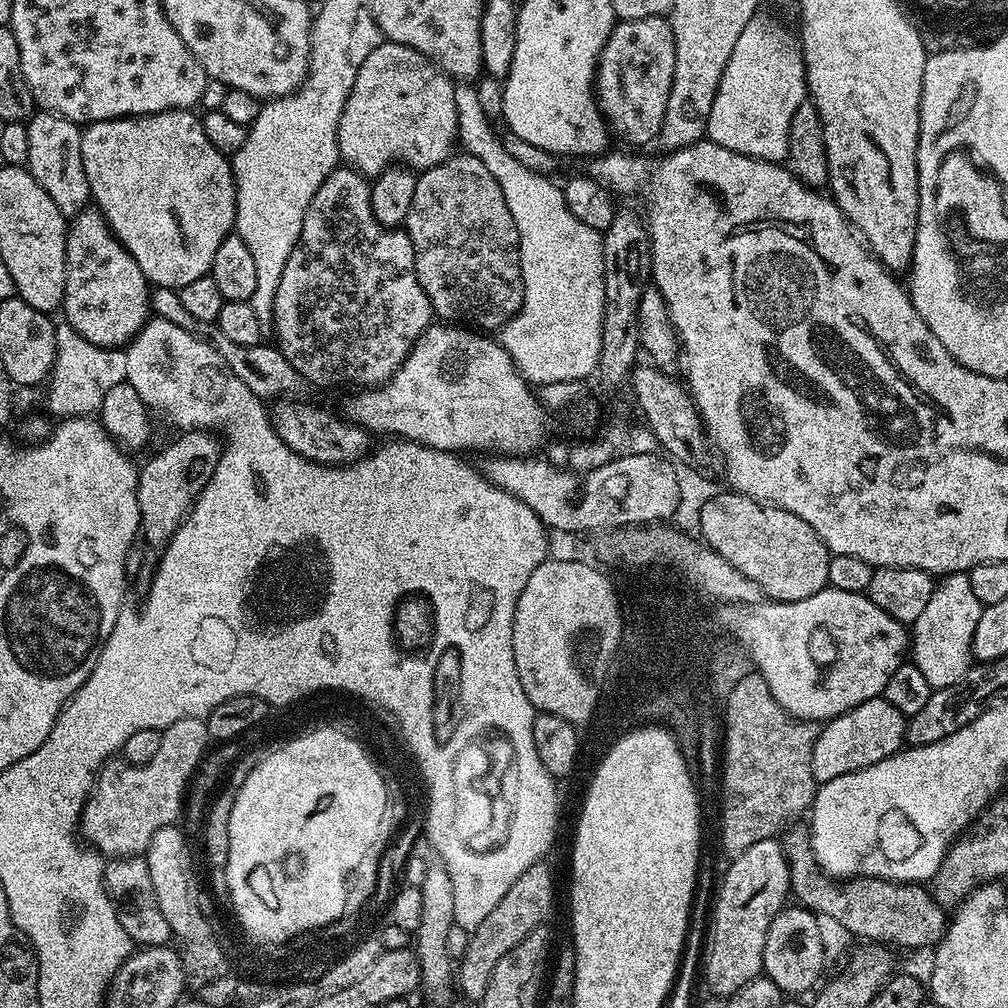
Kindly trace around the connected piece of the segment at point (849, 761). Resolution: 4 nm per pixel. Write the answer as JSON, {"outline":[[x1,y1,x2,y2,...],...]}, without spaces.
{"outline":[[883,695,875,696,873,700,867,700,866,702,862,702,858,706,854,706,849,710,849,712,844,712,840,716,835,716,833,720,827,721,821,727,820,733,818,734,818,738,814,742,814,754,810,758,810,770,814,774,814,778,816,779,817,785,825,784,826,782,830,782,834,778,842,778,842,774,854,774,854,770,866,770,866,766,874,766,874,762,882,762,886,758,890,758,896,752,901,751,905,747,906,744,906,718,899,712,898,710,894,710,894,706,890,706,890,702,886,702,884,700]]}

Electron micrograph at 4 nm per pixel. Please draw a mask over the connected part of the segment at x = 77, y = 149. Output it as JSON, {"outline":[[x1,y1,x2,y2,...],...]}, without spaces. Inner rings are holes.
{"outline":[[37,111,27,121,30,134,30,158,27,162,28,173,54,198,54,206,62,210,65,218,77,216,90,204,90,193,86,182,86,170,82,166,82,146,80,145,81,125,62,118,53,112]]}

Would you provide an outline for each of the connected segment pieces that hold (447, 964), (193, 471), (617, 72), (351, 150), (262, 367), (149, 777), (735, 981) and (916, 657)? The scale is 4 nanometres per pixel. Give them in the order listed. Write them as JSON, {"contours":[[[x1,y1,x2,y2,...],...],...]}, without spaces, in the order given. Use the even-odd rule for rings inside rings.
{"contours":[[[429,863,426,879,420,887,422,894,422,922,418,922,418,930,414,934,414,951,420,963,420,982,423,991,432,995,436,1004,444,1004,448,1000,448,987,454,984,454,957,446,950,446,938,450,935,450,926,456,924,454,918,454,884,450,882,450,874,443,863]],[[188,430,177,438,173,444,168,444,157,456,149,458,139,469,140,481,136,487,138,494,138,510,140,511,140,531,139,535,152,548,163,549,172,536,184,523,185,516,188,515,196,498,206,482,214,474,214,470,220,461,221,441,216,441,217,437,208,430]],[[663,16,622,20,612,29,610,38,596,64,596,100,608,127,628,144,652,144,660,133,662,118,666,118,666,102,674,82,674,30]],[[381,42,374,50,370,50,370,55,366,58,366,62,362,62,362,66,358,70,358,78,354,80,354,86,346,98,346,106,340,115,340,121,336,127,336,137,338,138,338,150,340,151,341,161,343,161,347,167,352,168,365,178,380,176,387,168,399,164,413,170,423,170,425,168,438,166,442,161,447,160,449,156,453,155,454,149,458,144,456,138,456,131,458,130,458,110,454,106,455,93,456,84,452,77,447,76,445,72,440,71,431,60,427,60,427,58,418,50,414,50,410,46,402,46,401,44]],[[155,287,150,294,150,306,159,319,181,326,182,330,186,330,186,334,194,334,199,340,206,342,214,350,218,350,218,354,222,354,222,362,226,362,226,366,230,366,230,370,234,370,234,374,242,378,242,382,246,382,246,386,250,386,252,393,261,401,272,402,277,398,288,398,299,393,296,391,302,387,300,376,294,370,294,366,286,362,280,349,271,343,268,345,267,342,261,342,254,346,238,346,238,342,230,342,230,338,222,334,222,330,215,322,198,322,184,309,179,293,173,288]],[[182,718,160,732,162,747,150,762,124,766,119,772,112,762,103,764,94,777,92,792,80,815,83,839,104,858,147,853,150,838,181,819,186,793,196,767,210,748,208,725,201,718]],[[779,839,754,842,750,850,731,857,729,870,719,877,716,901,710,904,706,939,702,953,702,980,713,988,717,997,733,996,764,970,762,946,770,922,790,900,792,879,784,846]],[[953,572,943,577,933,587,930,602,926,602,926,610,918,614,918,618,910,626,910,660,922,670,926,682,932,689,954,686,962,674,973,663,972,639,974,626,978,626,978,618,982,618,984,605,974,598,974,590,970,590,967,575]]]}

